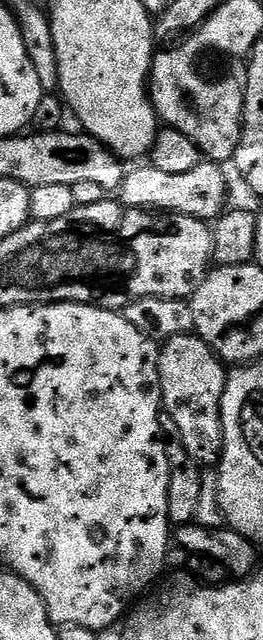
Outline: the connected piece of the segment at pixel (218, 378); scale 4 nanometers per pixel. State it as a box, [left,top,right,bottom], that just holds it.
[159,335,228,466]

